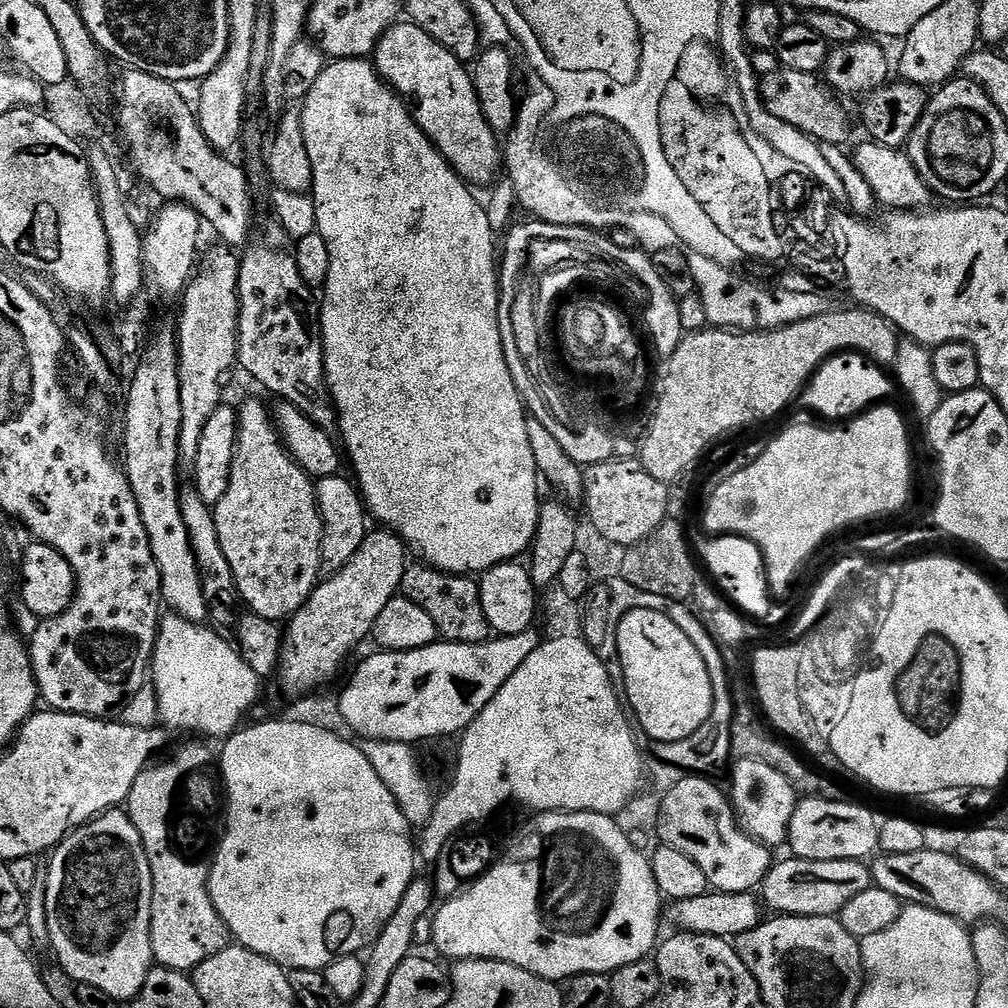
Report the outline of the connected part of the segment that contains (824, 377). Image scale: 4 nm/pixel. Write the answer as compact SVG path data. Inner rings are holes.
M839 353L820 365L805 387L802 401L824 416L845 419L864 407L883 401L880 399L889 394L890 382L881 372L873 361L860 353Z

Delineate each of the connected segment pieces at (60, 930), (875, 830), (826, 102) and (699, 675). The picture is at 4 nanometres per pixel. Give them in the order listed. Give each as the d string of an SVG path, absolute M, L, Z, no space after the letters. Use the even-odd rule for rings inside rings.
M109 810L100 813L95 820L73 827L66 837L54 848L51 853L52 861L47 861L48 881L46 882L46 922L50 930L50 948L56 951L59 967L76 984L94 986L94 990L102 990L102 994L110 994L110 998L121 1002L131 1002L139 994L146 982L148 973L154 967L152 947L150 946L150 918L152 917L152 871L150 862L146 858L146 850L134 822L128 817L127 811Z
M797 799L786 841L787 847L792 847L791 855L795 859L814 862L867 861L879 849L881 821L876 820L870 809L860 804L847 804L846 800Z
M781 68L761 77L760 96L765 111L776 120L796 128L817 143L847 145L850 138L850 120L842 103L827 85L815 74Z
M632 609L617 625L616 640L627 707L650 740L678 742L703 728L712 714L712 682L706 662L690 638L666 614L654 609Z

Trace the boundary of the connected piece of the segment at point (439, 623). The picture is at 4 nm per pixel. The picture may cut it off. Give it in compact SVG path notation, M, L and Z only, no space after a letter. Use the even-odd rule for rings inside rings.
M423 562L409 563L402 574L400 592L410 602L422 606L434 618L437 633L445 641L482 643L489 639L490 629L482 610L480 585L471 575L454 576L451 572L437 572Z

